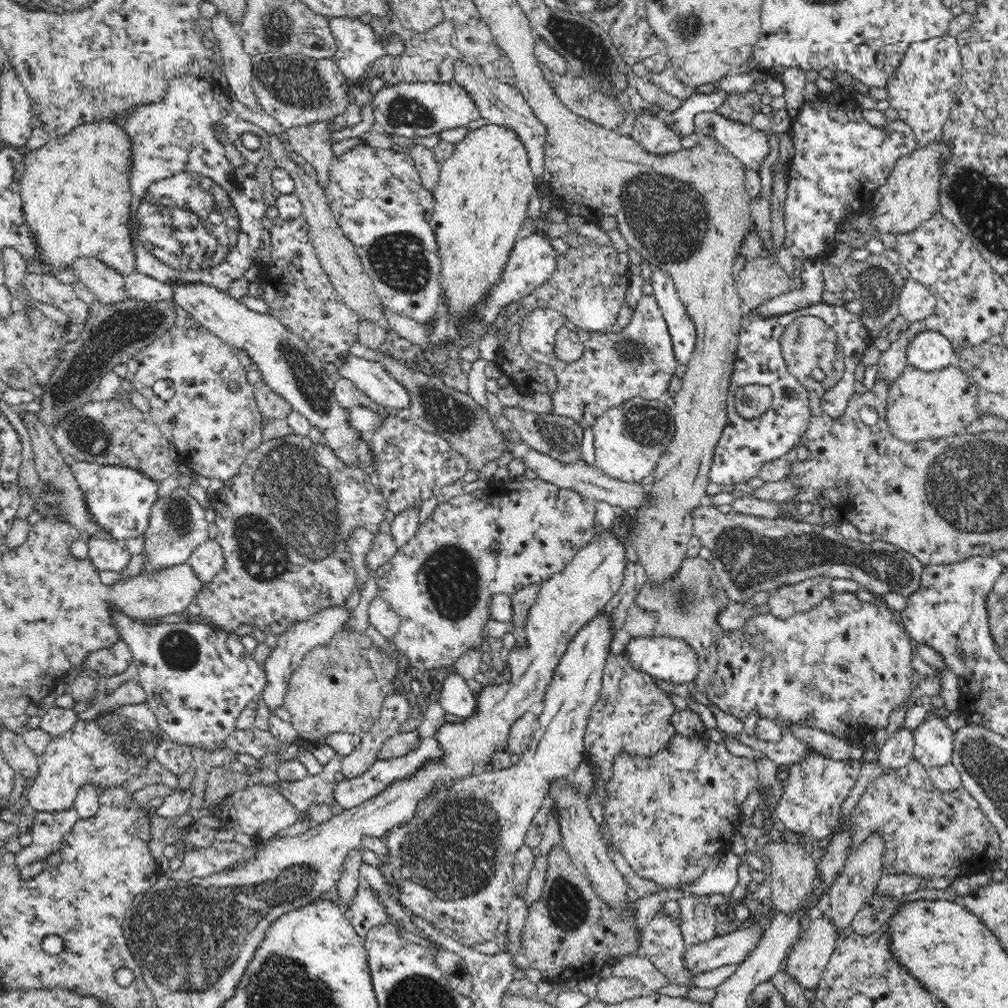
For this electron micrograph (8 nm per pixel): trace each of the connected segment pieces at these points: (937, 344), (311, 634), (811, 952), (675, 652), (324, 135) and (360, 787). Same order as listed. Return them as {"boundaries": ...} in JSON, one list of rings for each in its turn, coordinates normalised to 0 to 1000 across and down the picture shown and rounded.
{"boundaries":[[[[918,327],[904,338],[899,353],[911,367],[931,368],[947,359],[949,352],[943,337],[931,328]]],[[[342,600],[323,602],[321,605],[310,609],[306,615],[292,617],[283,628],[276,631],[274,641],[272,641],[267,652],[261,658],[264,668],[264,680],[258,692],[262,694],[268,705],[273,708],[275,702],[281,701],[286,676],[288,675],[288,670],[292,667],[292,663],[298,659],[296,655],[302,653],[302,649],[310,645],[312,641],[325,637],[331,631],[331,627],[335,627],[339,623],[339,619],[342,621],[342,617],[347,613],[347,610],[348,607],[345,607]]],[[[817,907],[804,912],[802,921],[793,927],[780,950],[779,964],[796,980],[809,981],[827,944],[831,933],[830,923]]],[[[667,632],[626,633],[620,644],[629,662],[646,671],[675,680],[692,671],[692,650],[677,634]]],[[[330,119],[310,121],[283,129],[284,140],[290,152],[298,153],[313,169],[314,182],[321,188],[327,181],[327,166],[332,157],[325,126]]],[[[431,730],[420,732],[415,742],[409,744],[406,748],[389,753],[375,753],[368,762],[365,762],[363,766],[360,766],[353,772],[342,772],[335,776],[333,782],[331,782],[331,793],[333,793],[335,798],[341,803],[351,802],[359,798],[362,794],[376,789],[382,782],[385,782],[386,778],[409,770],[410,766],[421,762],[421,758],[423,758],[425,754],[432,754],[432,756],[438,754],[438,743],[437,743],[437,739]]]]}

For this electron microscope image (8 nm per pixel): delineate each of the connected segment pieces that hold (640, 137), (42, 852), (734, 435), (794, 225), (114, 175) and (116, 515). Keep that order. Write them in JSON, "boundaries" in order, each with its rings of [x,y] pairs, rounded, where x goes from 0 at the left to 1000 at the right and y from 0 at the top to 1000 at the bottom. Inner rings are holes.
{"boundaries":[[[[635,112],[630,116],[625,135],[641,150],[649,154],[660,154],[677,149],[677,137],[663,126],[653,112]]],[[[73,801],[56,807],[37,807],[33,813],[34,819],[30,823],[32,836],[15,847],[22,851],[15,853],[16,859],[22,862],[26,857],[32,857],[35,853],[45,852],[53,845],[58,845],[63,829],[72,823],[77,813]]],[[[808,303],[782,312],[758,314],[739,309],[735,317],[733,341],[721,393],[721,420],[711,438],[703,475],[710,480],[742,478],[763,457],[769,457],[794,439],[804,417],[802,388],[780,365],[776,354],[774,333],[778,325],[792,313],[808,313]],[[752,381],[764,385],[767,400],[752,415],[740,416],[728,407],[728,391],[734,383]]],[[[823,97],[823,99],[810,98],[809,100],[799,100],[796,102],[793,112],[786,118],[782,133],[788,143],[789,154],[782,161],[781,197],[779,206],[777,207],[777,213],[779,216],[779,244],[782,246],[782,249],[786,251],[786,255],[788,257],[794,256],[798,259],[800,257],[818,258],[818,256],[820,256],[828,247],[828,231],[831,226],[833,226],[836,220],[844,214],[855,211],[864,204],[865,192],[869,188],[876,188],[877,183],[880,180],[882,173],[888,167],[888,163],[891,161],[892,157],[896,153],[903,153],[903,151],[905,151],[910,145],[909,136],[905,127],[903,127],[903,125],[894,118],[888,120],[882,119],[878,128],[871,128],[870,126],[863,124],[863,122],[855,116],[855,106],[845,107],[843,103],[833,101],[829,102],[825,97]]],[[[111,119],[79,123],[63,135],[50,137],[41,147],[26,154],[21,175],[21,197],[24,217],[38,243],[38,255],[48,266],[67,270],[75,256],[95,256],[125,274],[135,267],[135,252],[127,218],[130,216],[129,177],[130,141],[120,125]]],[[[75,457],[70,462],[70,467],[84,491],[87,507],[91,509],[95,519],[106,528],[105,533],[123,539],[128,534],[143,531],[149,518],[151,500],[157,496],[157,478],[134,464],[116,460],[103,462]]]]}

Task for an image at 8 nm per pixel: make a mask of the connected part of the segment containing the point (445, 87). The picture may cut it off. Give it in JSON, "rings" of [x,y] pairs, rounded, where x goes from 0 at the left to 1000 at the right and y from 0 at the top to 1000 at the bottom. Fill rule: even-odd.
{"rings":[[[449,80],[444,82],[408,82],[379,86],[367,101],[372,115],[373,126],[381,132],[411,137],[411,135],[429,135],[438,129],[462,126],[468,119],[477,116],[466,94]]]}

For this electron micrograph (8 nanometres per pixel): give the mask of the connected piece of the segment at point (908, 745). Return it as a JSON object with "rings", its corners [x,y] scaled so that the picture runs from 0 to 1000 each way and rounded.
{"rings":[[[895,722],[877,737],[871,750],[871,756],[878,762],[896,762],[906,754],[906,744],[906,727]]]}

